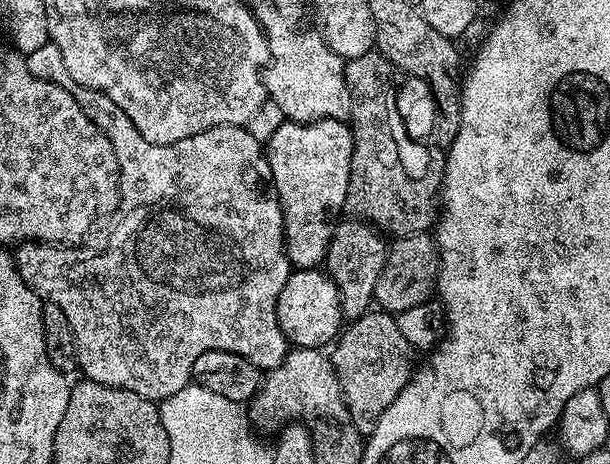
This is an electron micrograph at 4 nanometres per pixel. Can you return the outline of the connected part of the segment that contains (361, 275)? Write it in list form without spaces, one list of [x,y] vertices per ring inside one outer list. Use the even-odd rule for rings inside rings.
[[[340,219],[332,230],[332,242],[322,265],[340,292],[340,312],[345,318],[363,317],[373,308],[378,275],[388,262],[389,242],[375,225],[359,219]]]

